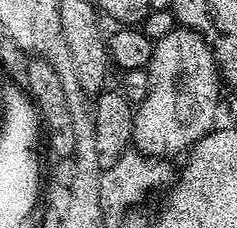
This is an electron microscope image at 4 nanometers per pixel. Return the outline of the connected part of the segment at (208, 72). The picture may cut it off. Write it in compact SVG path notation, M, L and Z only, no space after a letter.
M175 26L172 32L154 41L151 62L146 69L149 90L147 97L135 108L131 135L134 147L148 158L182 157L217 124L215 115L219 112L221 77L215 52L201 34L191 28Z

